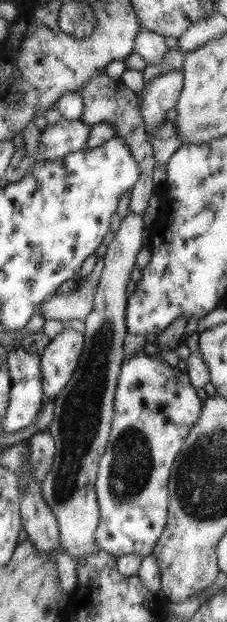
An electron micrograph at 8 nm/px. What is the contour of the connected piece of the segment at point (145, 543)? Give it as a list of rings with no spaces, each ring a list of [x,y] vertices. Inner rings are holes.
[[[143,351],[129,357],[123,363],[123,368],[119,370],[118,388],[115,390],[115,415],[114,422],[111,424],[110,441],[108,442],[106,452],[100,459],[98,480],[95,482],[100,509],[100,520],[98,529],[95,530],[95,541],[99,545],[101,552],[109,551],[112,557],[124,557],[124,554],[139,554],[139,556],[144,558],[154,553],[159,538],[167,528],[167,517],[170,513],[168,483],[171,466],[176,460],[178,452],[182,450],[182,444],[185,443],[188,433],[191,433],[191,428],[196,426],[196,422],[200,420],[203,412],[203,404],[202,400],[198,398],[198,394],[196,394],[196,388],[192,386],[191,378],[186,373],[182,373],[178,367],[170,368],[167,362],[163,364],[160,360],[147,356]]]

